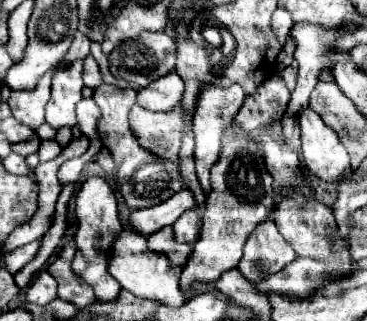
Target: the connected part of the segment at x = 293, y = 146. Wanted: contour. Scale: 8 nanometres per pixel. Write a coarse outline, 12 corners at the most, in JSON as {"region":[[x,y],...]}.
{"region":[[296,24],[298,86],[282,128],[286,146],[300,152],[298,116],[308,108],[334,34]]}

